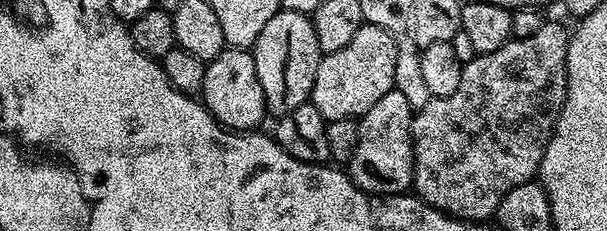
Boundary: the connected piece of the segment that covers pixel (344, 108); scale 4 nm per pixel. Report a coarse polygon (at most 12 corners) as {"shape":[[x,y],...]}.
{"shape":[[365,23],[321,55],[310,102],[364,116],[393,91],[394,36]]}

